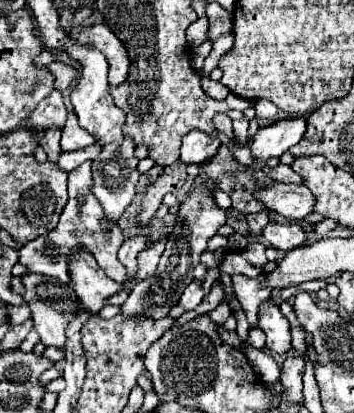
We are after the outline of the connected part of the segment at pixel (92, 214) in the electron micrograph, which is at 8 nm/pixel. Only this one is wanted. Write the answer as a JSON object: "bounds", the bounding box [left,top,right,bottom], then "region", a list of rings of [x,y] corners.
{"bounds":[18,161,126,283],"region":[[[90,161],[82,163],[80,167],[76,167],[74,171],[68,173],[68,203],[62,211],[62,217],[58,221],[58,227],[44,235],[44,237],[38,237],[30,243],[26,243],[18,253],[20,253],[20,263],[28,267],[30,273],[40,273],[40,275],[50,275],[50,277],[58,277],[62,279],[64,283],[68,283],[68,255],[74,251],[74,249],[88,249],[100,269],[116,283],[122,283],[124,277],[126,277],[126,269],[124,265],[118,261],[116,253],[120,249],[120,245],[124,243],[124,235],[120,231],[118,225],[114,225],[110,231],[104,231],[102,229],[102,209],[100,209],[100,203],[96,199],[86,199],[90,195],[90,187],[92,187],[92,171],[90,171]]]}

